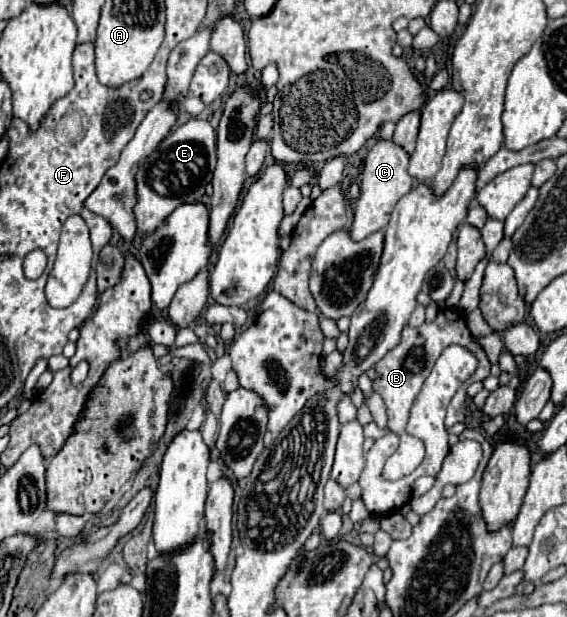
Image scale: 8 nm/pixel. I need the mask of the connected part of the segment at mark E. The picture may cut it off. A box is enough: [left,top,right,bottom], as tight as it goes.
[136,118,216,232]

